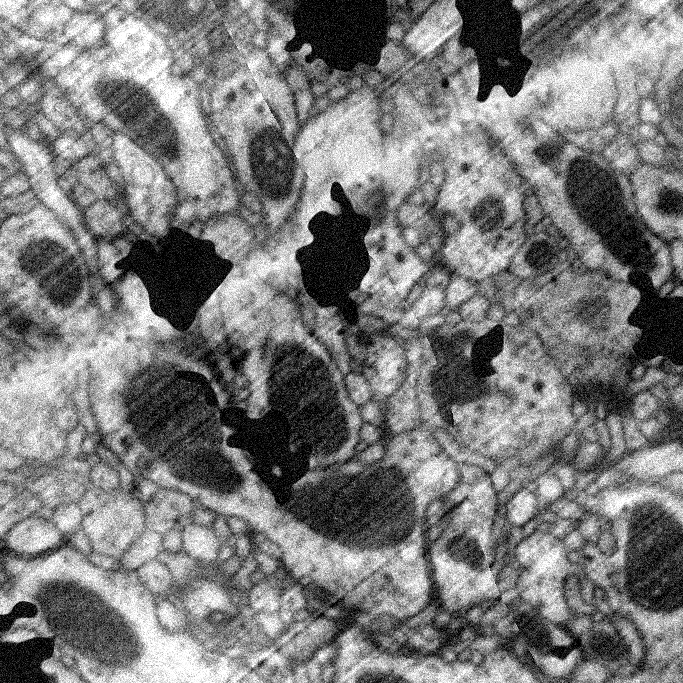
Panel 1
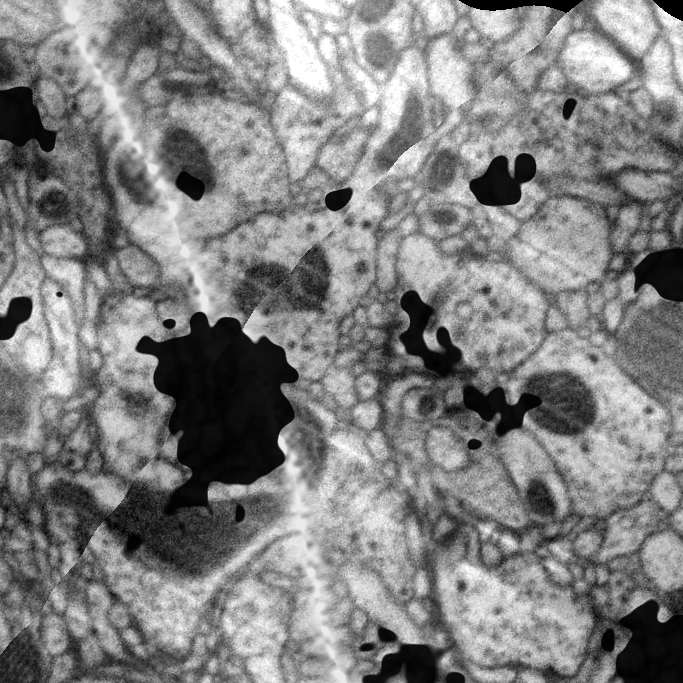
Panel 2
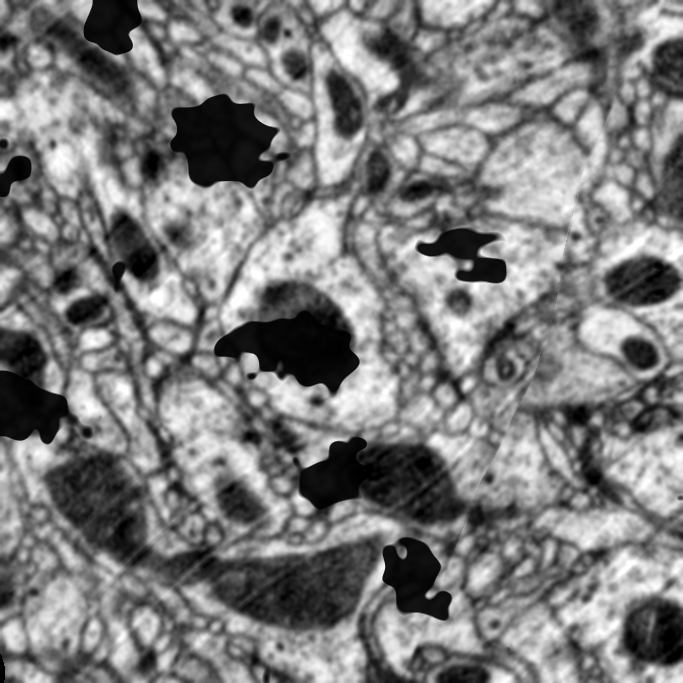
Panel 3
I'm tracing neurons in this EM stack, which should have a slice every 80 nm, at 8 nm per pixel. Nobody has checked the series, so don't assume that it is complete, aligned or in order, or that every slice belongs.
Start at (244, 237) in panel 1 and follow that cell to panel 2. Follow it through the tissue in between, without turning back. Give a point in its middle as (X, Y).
(138, 267)

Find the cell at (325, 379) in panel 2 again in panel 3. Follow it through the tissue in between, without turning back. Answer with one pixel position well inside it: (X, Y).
(421, 410)

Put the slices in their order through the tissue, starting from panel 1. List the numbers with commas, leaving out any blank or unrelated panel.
1, 3, 2

